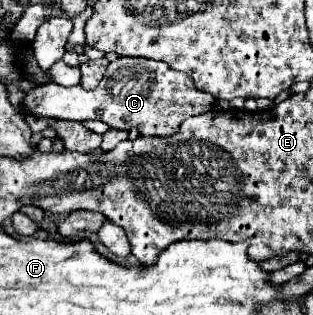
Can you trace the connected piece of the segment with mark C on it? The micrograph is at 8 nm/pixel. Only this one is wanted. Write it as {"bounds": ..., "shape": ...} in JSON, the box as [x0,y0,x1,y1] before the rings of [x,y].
{"bounds":[21,58,215,136],"shape":[[[117,58],[107,66],[105,78],[91,92],[85,92],[81,84],[65,88],[55,82],[41,84],[29,90],[21,102],[27,116],[45,120],[103,120],[109,128],[131,130],[137,128],[145,136],[169,136],[177,132],[179,124],[195,114],[209,112],[215,98],[195,88],[193,80],[167,64],[153,62],[149,58]]]}

